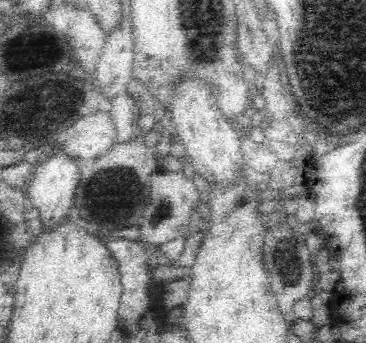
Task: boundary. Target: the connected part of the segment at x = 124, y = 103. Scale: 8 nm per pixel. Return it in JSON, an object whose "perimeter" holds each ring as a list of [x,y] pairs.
{"perimeter":[[[121,92],[111,100],[112,119],[117,129],[116,144],[134,141],[137,135],[136,103],[130,92]]]}

